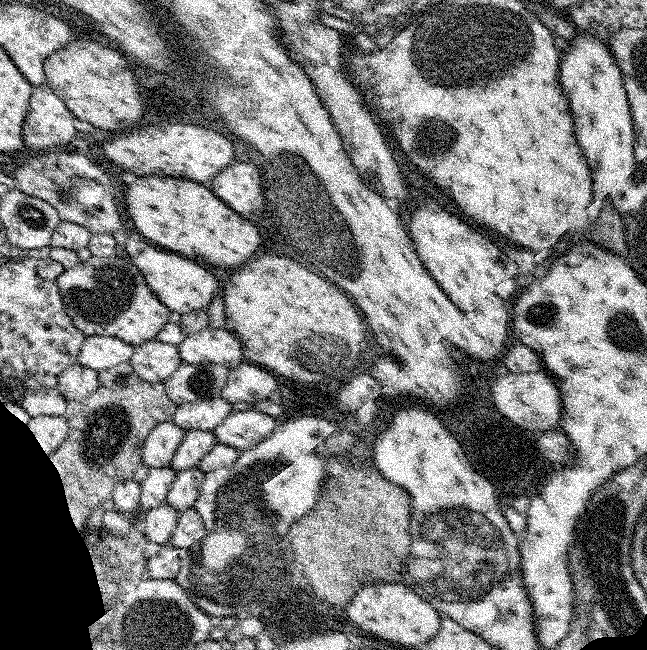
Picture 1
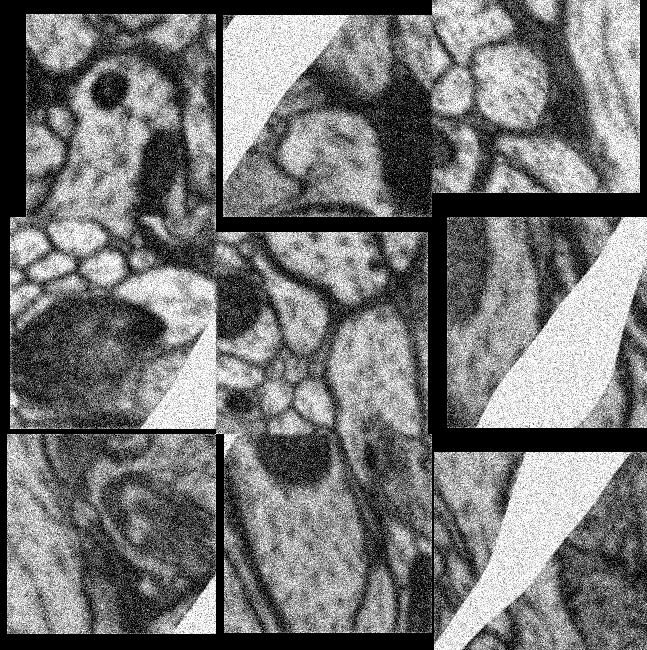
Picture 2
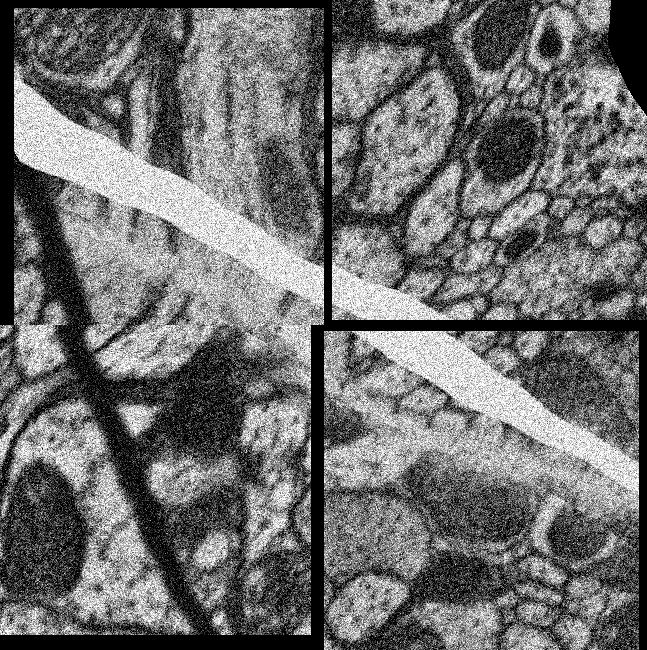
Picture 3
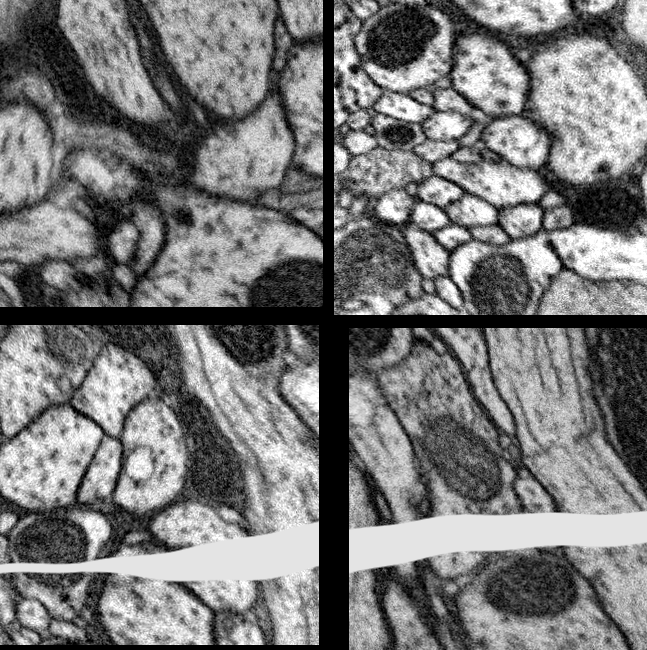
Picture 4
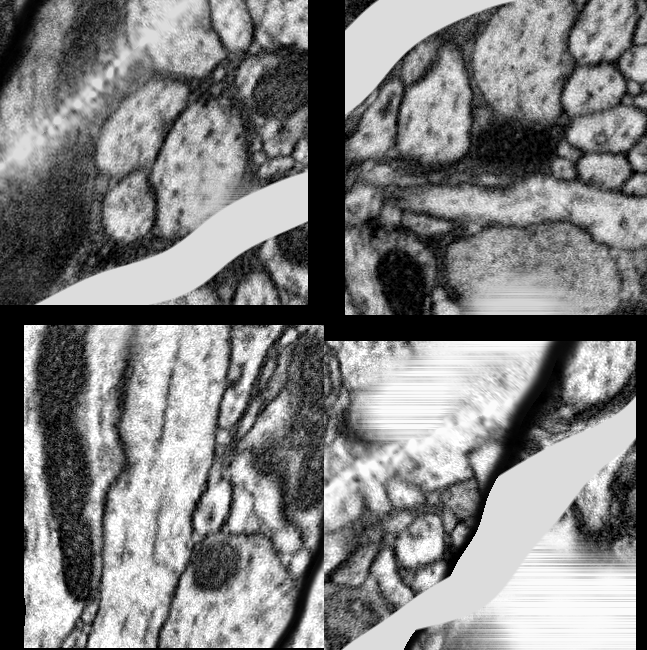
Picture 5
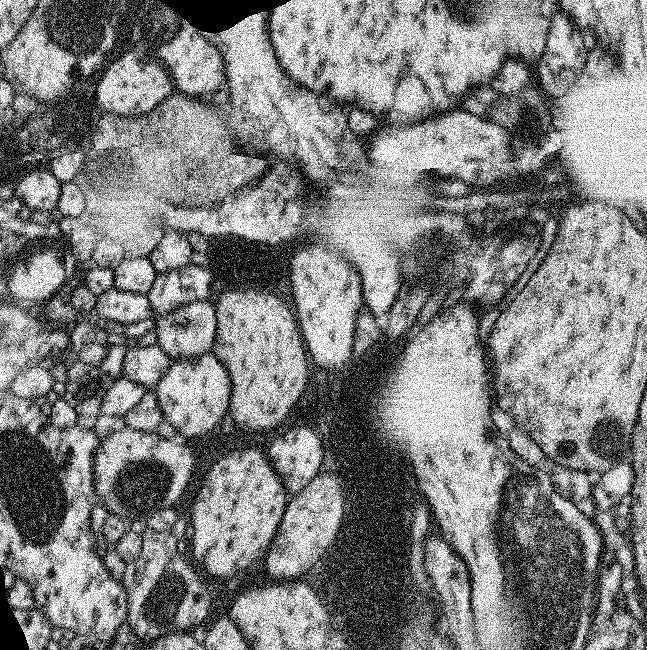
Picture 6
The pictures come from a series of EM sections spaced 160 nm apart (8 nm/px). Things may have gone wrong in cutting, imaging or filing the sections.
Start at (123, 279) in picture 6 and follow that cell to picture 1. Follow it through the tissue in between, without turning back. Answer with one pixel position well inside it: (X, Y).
(193, 447)

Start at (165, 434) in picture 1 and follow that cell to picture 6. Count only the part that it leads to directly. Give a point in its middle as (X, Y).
(118, 306)

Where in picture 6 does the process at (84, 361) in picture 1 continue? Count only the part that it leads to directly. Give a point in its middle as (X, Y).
(123, 393)

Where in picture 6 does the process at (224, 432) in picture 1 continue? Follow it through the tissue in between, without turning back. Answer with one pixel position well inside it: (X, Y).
(174, 250)

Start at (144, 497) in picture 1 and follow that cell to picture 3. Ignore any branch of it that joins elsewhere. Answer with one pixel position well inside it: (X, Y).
(500, 363)

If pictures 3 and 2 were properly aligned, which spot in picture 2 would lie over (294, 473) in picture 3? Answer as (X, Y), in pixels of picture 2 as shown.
(305, 153)

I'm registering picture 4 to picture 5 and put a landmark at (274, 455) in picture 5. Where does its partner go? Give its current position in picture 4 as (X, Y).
(467, 466)

